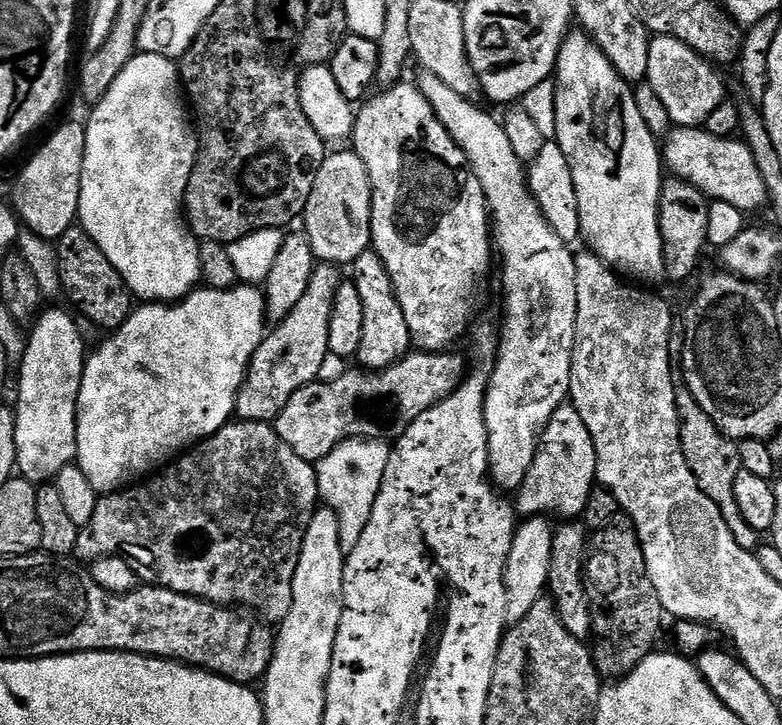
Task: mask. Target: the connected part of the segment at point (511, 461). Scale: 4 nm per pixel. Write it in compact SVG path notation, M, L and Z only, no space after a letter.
M428 71L420 72L418 87L420 92L428 99L430 106L434 106L436 117L444 126L450 135L454 138L456 147L462 149L466 158L472 164L474 174L478 182L482 182L484 197L488 200L488 210L490 213L491 223L494 225L494 244L498 249L498 256L504 259L504 325L498 328L498 347L496 349L496 365L492 368L492 374L488 378L488 386L484 389L484 417L486 418L486 434L488 435L488 474L497 489L505 490L509 493L515 493L522 486L526 474L530 474L530 466L536 457L536 451L540 445L540 433L550 418L554 410L558 410L568 399L570 390L570 366L572 365L572 351L576 341L576 323L578 322L578 278L576 277L576 258L569 241L564 240L556 233L553 224L544 217L544 212L540 208L540 202L532 195L532 189L528 186L528 174L526 171L525 161L521 160L518 154L514 154L513 148L510 147L510 138L506 138L506 130L499 119L496 120L484 108L479 108L475 99L458 94L458 90L452 90L438 78L438 74L432 74Z

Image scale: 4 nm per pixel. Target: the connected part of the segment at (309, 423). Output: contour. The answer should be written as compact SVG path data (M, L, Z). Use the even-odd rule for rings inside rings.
M409 351L402 359L375 370L345 370L337 380L313 382L290 394L286 410L274 422L277 434L306 462L315 465L343 440L399 440L426 410L441 404L464 383L466 360L451 351Z

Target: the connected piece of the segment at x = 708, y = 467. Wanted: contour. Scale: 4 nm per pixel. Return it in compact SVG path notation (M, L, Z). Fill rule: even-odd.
M680 382L676 386L676 406L680 410L680 445L684 451L686 462L690 470L696 474L698 486L720 508L722 518L726 526L734 534L738 546L752 550L757 547L758 534L742 518L742 510L738 507L738 501L734 499L734 478L742 471L740 466L740 446L732 437L724 431L698 406L694 394L690 394L687 384Z

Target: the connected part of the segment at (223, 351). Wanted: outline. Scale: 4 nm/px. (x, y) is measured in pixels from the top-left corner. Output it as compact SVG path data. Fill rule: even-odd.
M237 286L235 288L197 287L188 293L183 300L175 302L144 302L139 305L122 322L120 328L111 333L109 340L104 340L96 348L96 353L89 355L84 362L82 386L78 394L78 410L76 411L76 460L82 474L90 478L90 486L98 494L118 492L129 487L133 482L155 473L176 459L185 450L197 445L207 436L213 436L219 428L233 419L236 410L236 395L242 386L248 363L266 335L266 317L264 315L264 294L256 286Z

